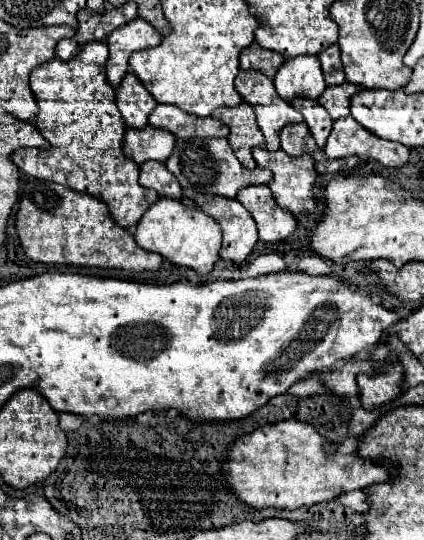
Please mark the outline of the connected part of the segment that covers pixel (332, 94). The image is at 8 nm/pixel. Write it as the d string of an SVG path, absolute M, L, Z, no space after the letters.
M342 83L342 85L334 85L334 87L328 87L322 95L320 95L320 105L330 113L330 117L336 121L336 119L342 119L346 115L350 115L350 99L352 95L356 95L362 87L360 85L354 85L354 83Z

